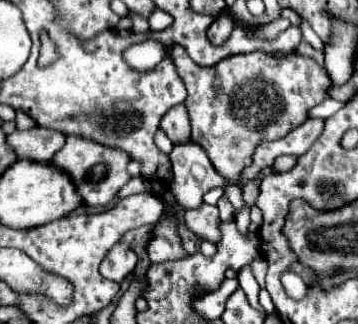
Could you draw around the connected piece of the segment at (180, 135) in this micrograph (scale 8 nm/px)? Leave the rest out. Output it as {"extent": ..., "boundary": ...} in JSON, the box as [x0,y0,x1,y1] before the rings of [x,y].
{"extent":[160,104,190,144],"boundary":[[[184,104],[174,106],[164,118],[160,128],[164,130],[164,134],[172,140],[172,144],[176,142],[188,142],[190,140],[190,120],[188,120],[188,112]]]}

